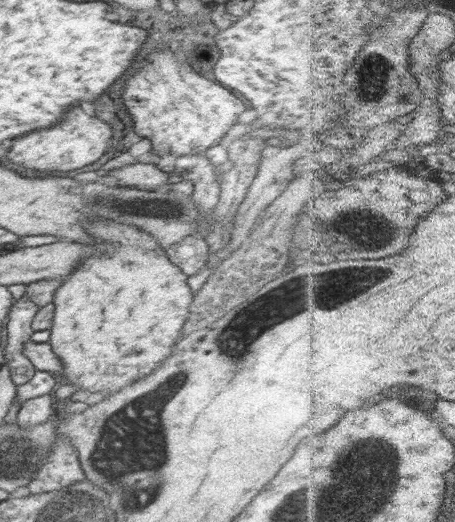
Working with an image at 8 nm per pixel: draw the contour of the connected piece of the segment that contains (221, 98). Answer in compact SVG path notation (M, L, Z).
M162 50L143 59L143 65L127 80L122 98L134 120L135 132L148 138L152 152L187 156L201 154L219 138L227 140L229 130L238 122L245 104L221 86L201 76L186 60L179 61L178 50Z

